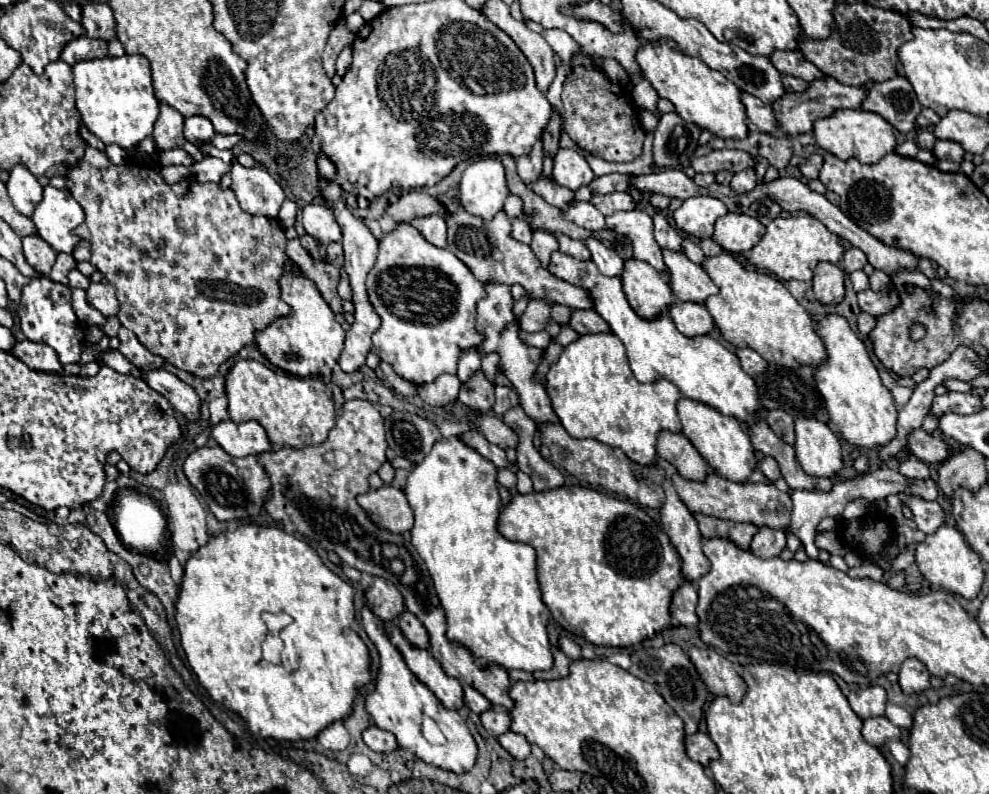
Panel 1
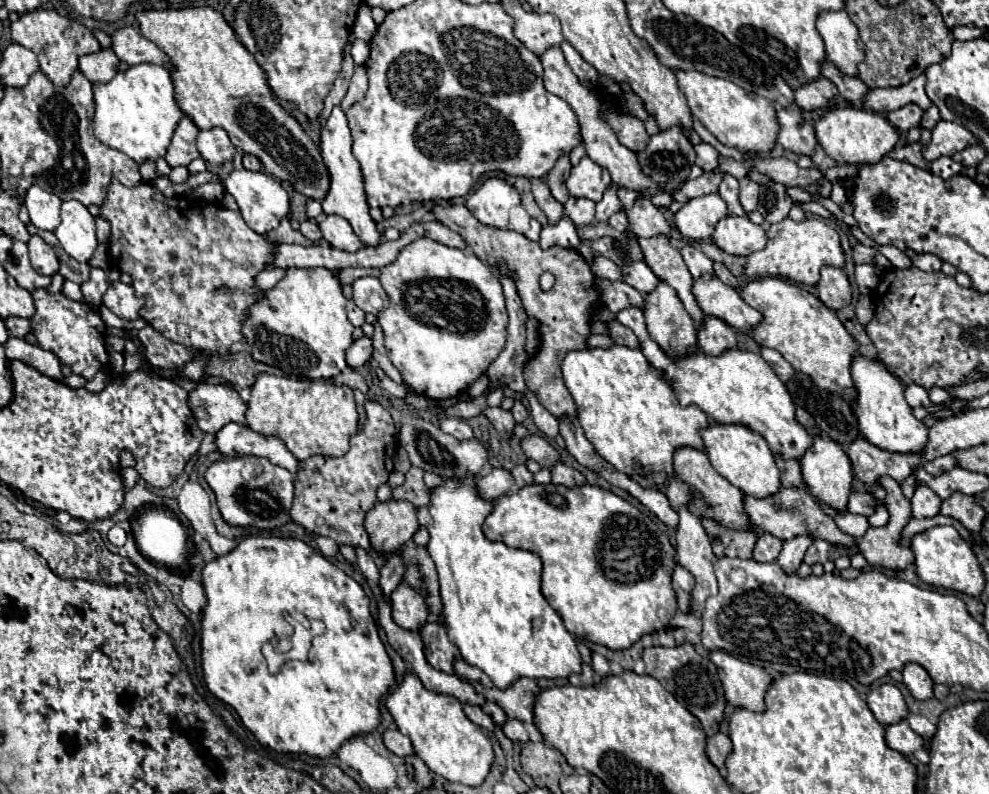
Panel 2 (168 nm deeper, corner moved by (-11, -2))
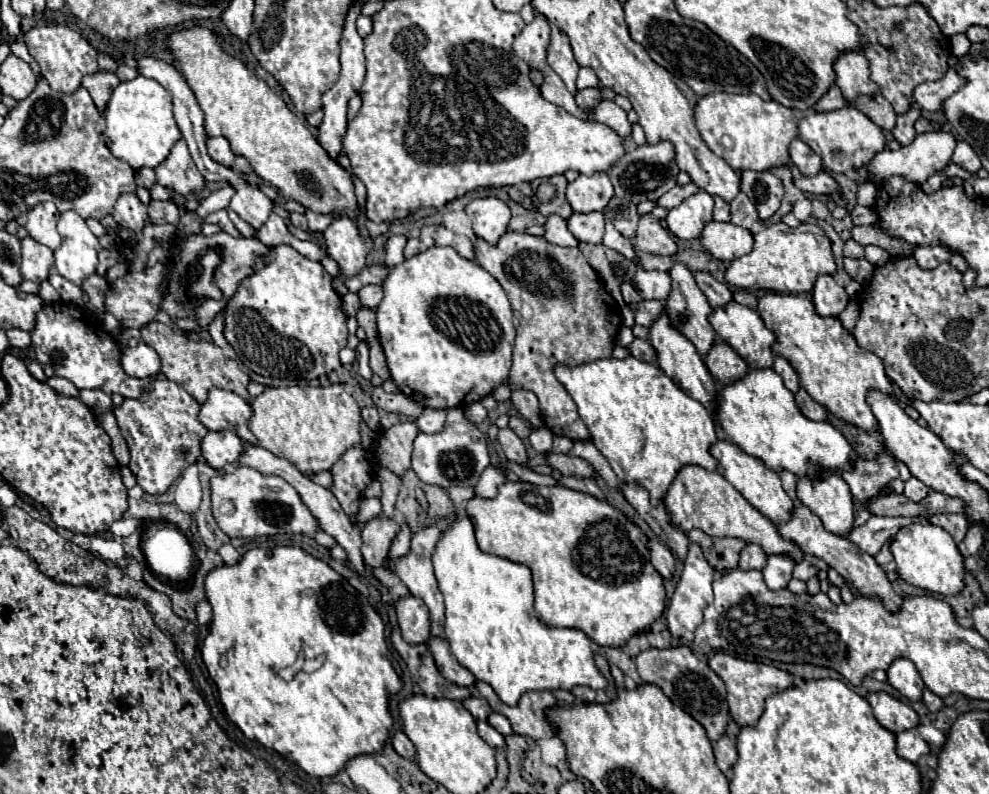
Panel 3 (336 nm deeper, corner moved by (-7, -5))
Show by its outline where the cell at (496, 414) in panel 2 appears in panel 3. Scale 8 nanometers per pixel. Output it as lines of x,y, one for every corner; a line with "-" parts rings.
500,429
498,433
498,441
502,443
502,449
508,457
508,461
514,461
518,465
528,465
528,455
526,455
526,447
522,443
522,439
512,431
512,429

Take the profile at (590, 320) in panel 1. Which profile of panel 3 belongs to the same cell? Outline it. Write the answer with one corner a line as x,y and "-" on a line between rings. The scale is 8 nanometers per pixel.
634,339
634,343
628,349
630,349
632,357
636,357
640,361
646,361
646,363
654,363
656,361
656,349
646,339

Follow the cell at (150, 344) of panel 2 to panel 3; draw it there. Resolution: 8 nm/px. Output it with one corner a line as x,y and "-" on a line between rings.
152,321
146,327
142,327
142,341
158,353
160,363
162,363
162,373
170,381
178,383
198,403
206,401
208,391
212,387
232,391
232,393
240,395
244,401
250,401
250,395
246,391
246,387
250,383
250,375
244,371
244,367
238,359
224,357
222,349
216,347
212,341
204,341
204,339
196,341
196,339
190,339
186,335
178,335
168,325
164,325
160,321

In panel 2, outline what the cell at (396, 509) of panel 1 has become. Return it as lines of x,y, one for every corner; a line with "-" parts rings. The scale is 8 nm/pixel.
408,500
376,502
366,514
366,530
376,552
394,552
418,532
418,514

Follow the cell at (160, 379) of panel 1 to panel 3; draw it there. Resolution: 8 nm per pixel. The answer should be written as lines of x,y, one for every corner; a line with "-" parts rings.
210,389
206,403
200,407
198,419
210,431
234,431
244,443
256,445
258,439
252,435
248,421
252,417
252,407
232,391

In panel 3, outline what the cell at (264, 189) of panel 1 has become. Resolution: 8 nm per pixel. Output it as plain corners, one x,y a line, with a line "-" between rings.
232,175
230,177
230,185
236,189
232,201
230,201
230,209
236,211
244,221
248,221
252,227
260,227
262,223
266,223
266,219
272,213
272,199
268,199
260,189
248,185
240,175

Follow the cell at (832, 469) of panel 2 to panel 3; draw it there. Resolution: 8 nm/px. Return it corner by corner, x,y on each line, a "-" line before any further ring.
832,475
824,481
812,481
808,477
798,479
798,499
814,515
818,515
826,531
846,537
854,525
854,501
846,481
840,475

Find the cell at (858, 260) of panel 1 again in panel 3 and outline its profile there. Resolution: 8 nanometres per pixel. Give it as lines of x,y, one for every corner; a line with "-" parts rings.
848,239
844,245
844,257
860,259
860,257
864,257
864,247
860,243
856,243
854,239

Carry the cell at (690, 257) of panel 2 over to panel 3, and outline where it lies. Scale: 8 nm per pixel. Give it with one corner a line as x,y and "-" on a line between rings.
698,271
698,273
694,273
694,279
696,279
698,287
704,291
704,295
708,297
708,301
710,301
710,305
712,305
714,309
724,307
726,303
732,301
732,291
730,291
730,287
728,287
726,283
718,283
710,273

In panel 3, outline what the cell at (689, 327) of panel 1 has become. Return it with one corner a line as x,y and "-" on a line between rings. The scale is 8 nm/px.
718,341
710,349
710,353
704,357
704,363
718,383
730,383
730,379
738,379
738,375
746,375
748,371
746,361
724,341

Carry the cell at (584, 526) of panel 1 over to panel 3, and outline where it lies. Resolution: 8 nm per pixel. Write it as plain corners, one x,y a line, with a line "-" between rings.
504,483
494,499
472,497
466,503
480,551
522,563
532,571
536,593
536,615
548,627
570,627
584,631
596,645
620,647
634,633
654,623
666,605
666,591
660,573
652,567
646,549
648,537
628,521
616,507
592,495
568,487
542,487
532,483

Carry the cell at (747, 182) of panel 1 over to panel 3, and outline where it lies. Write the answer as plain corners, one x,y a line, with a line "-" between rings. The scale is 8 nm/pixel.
740,191
732,201
730,201
730,221
734,225
740,225
744,229
750,229
754,221
758,221
758,211
756,205
746,197
744,191

